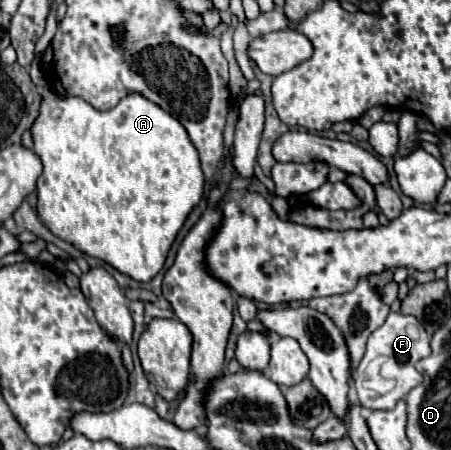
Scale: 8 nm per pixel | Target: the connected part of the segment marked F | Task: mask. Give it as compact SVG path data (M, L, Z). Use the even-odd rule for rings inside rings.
M390 313L382 327L378 327L366 343L366 353L354 371L356 399L366 409L394 409L394 405L404 399L410 389L422 383L422 375L416 371L416 361L430 355L430 337L410 315Z

